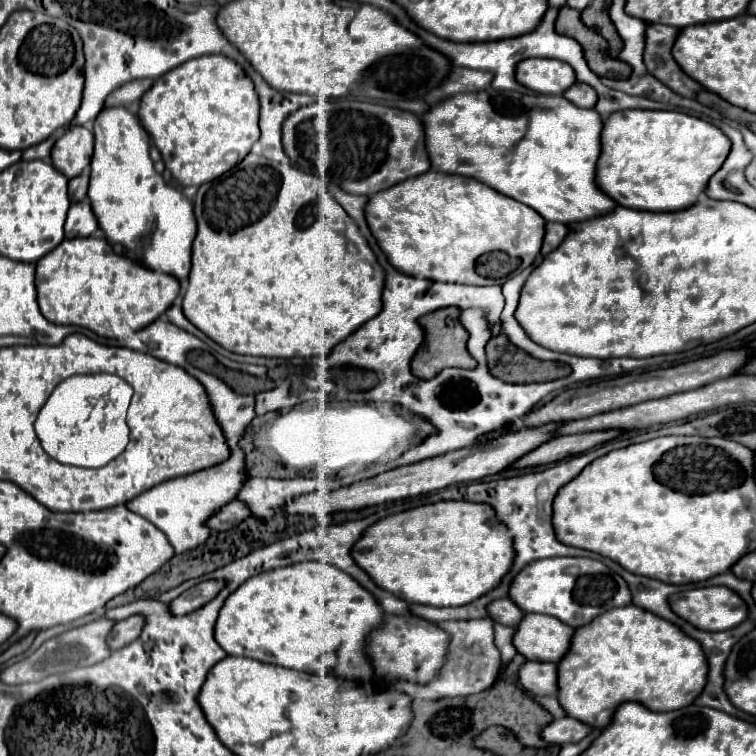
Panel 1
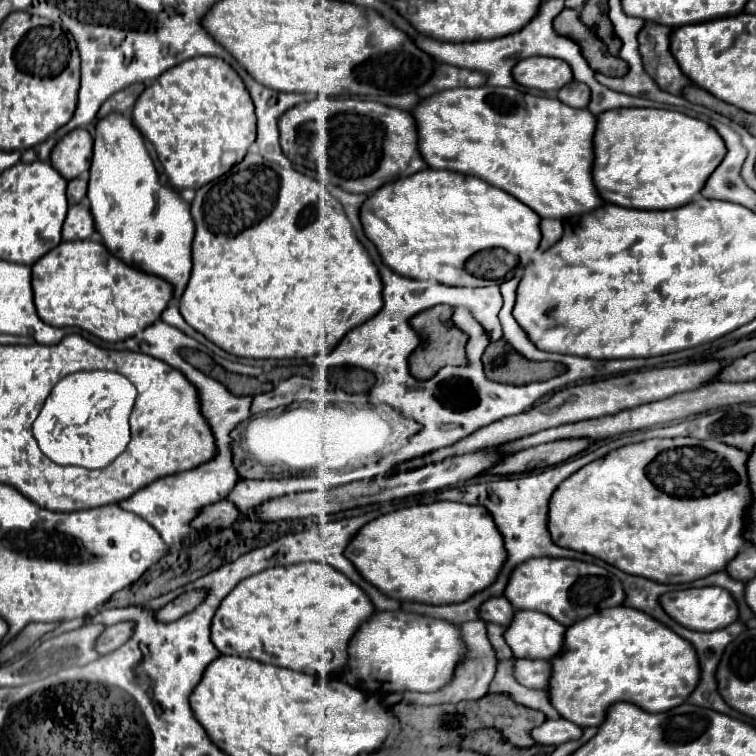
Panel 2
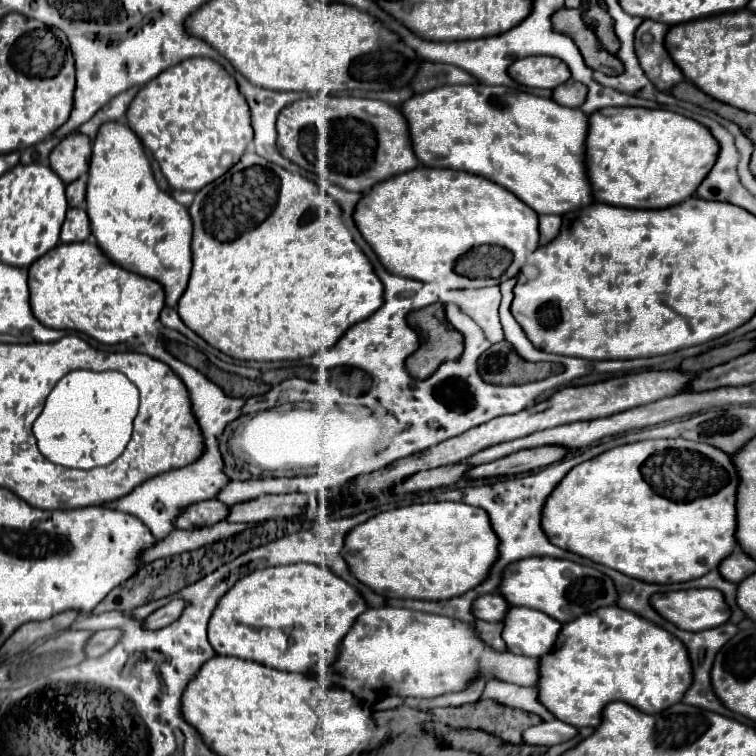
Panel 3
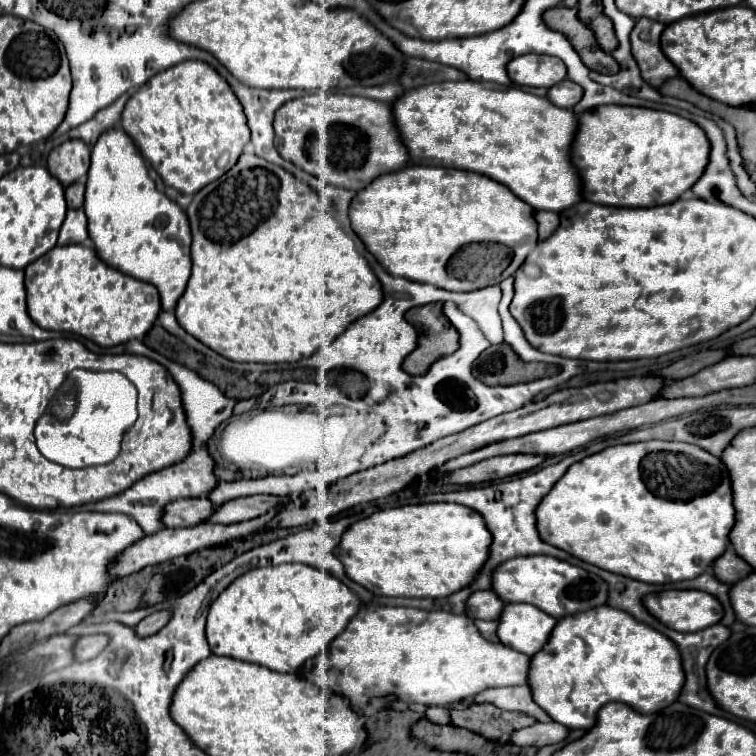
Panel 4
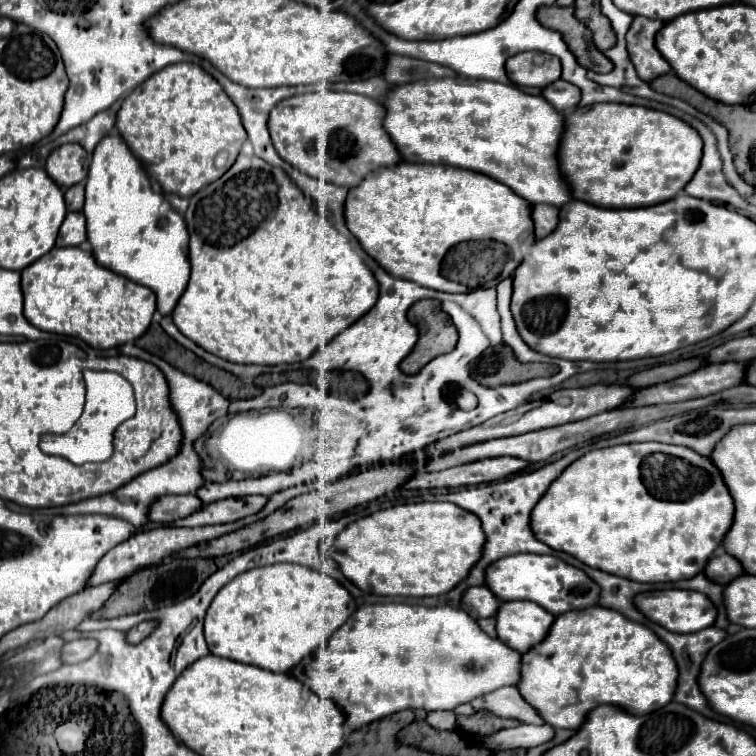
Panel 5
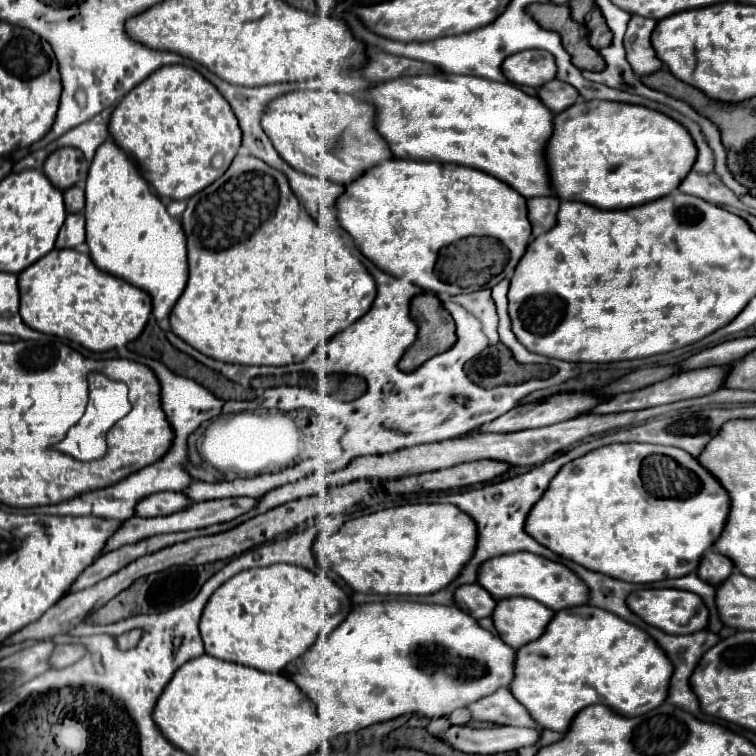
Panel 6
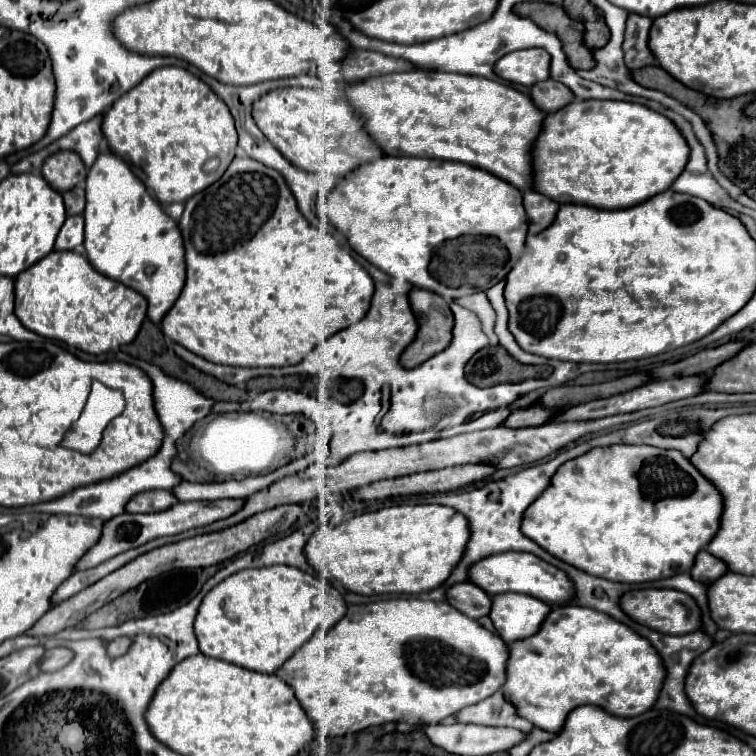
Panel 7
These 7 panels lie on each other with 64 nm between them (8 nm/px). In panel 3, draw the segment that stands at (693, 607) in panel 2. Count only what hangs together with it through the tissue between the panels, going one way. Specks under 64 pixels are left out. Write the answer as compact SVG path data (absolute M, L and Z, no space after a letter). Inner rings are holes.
M690 588L652 596L652 606L678 628L700 632L726 624L732 616L724 594L714 588Z

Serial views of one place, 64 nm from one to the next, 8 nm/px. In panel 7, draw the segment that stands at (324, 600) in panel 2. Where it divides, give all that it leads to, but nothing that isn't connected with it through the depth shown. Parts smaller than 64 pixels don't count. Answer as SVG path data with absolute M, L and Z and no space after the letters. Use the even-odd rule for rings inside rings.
M292 566L252 568L232 574L204 596L194 632L202 654L248 670L274 674L316 630L332 628L346 610L342 592L320 576Z

